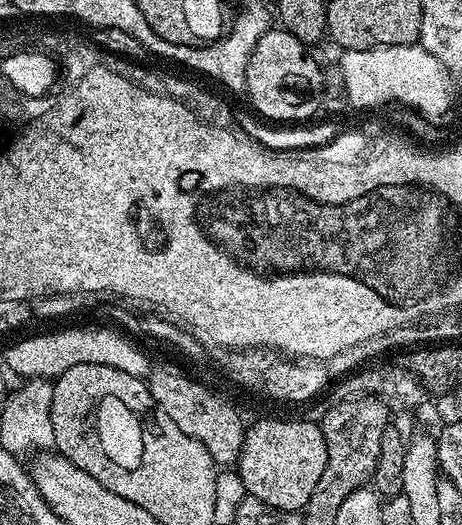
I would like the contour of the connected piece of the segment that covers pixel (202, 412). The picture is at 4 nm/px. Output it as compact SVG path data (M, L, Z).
M160 362L151 367L146 375L148 391L152 394L155 409L164 414L194 440L198 440L210 452L217 467L228 468L240 457L244 443L246 422L224 398L219 398L208 386L195 382L188 374L183 374L172 362Z

